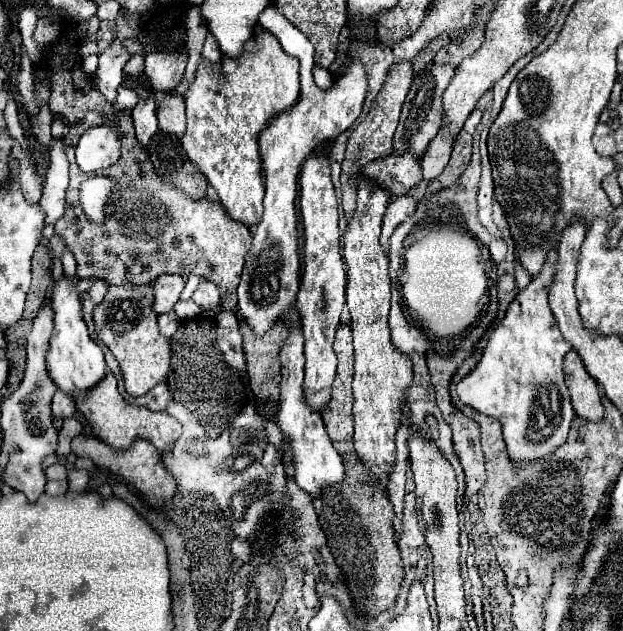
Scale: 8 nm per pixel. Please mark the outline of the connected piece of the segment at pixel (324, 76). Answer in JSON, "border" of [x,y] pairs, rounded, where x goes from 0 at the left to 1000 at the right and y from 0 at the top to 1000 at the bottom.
{"border":[[[506,105],[506,108],[502,108],[502,120],[506,120],[506,133],[509,133],[512,139],[528,139],[528,136],[535,133],[535,120],[531,120],[522,108]]]}

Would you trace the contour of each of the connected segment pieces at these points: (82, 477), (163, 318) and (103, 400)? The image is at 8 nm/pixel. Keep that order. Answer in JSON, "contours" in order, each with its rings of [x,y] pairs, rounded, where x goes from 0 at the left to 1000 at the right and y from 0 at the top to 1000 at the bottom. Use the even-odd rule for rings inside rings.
{"contours":[[[[117,742],[111,748],[111,780],[133,780],[143,761],[143,748],[140,745],[124,745]]],[[[281,491],[265,494],[265,498],[255,501],[255,520],[265,532],[278,532],[284,526],[284,517],[287,517],[287,504],[284,504]]],[[[175,590],[156,612],[143,615],[140,621],[124,624],[124,647],[127,653],[146,669],[149,688],[169,700],[175,700],[188,713],[201,713],[210,707],[217,694],[233,694],[239,697],[255,716],[268,716],[274,700],[281,700],[291,688],[291,672],[271,659],[268,653],[242,653],[239,647],[230,643],[213,643],[207,640],[188,618],[188,602]]]]}

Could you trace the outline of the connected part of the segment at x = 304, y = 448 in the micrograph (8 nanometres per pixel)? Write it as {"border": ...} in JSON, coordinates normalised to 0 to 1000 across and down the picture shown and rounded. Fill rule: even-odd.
{"border":[[[483,517],[464,523],[464,532],[451,552],[451,577],[454,577],[454,599],[451,599],[451,631],[448,631],[448,653],[441,669],[448,681],[457,688],[457,713],[451,726],[467,726],[474,732],[474,764],[493,777],[499,786],[512,786],[515,773],[535,764],[551,761],[551,732],[541,713],[535,710],[531,694],[525,691],[522,672],[515,656],[509,656],[486,628],[486,586],[490,586],[490,561],[486,561],[486,523]]]}

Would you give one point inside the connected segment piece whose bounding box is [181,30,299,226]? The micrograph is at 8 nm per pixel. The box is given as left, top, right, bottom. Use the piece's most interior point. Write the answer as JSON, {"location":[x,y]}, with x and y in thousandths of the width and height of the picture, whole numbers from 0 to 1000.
{"location":[366,165]}

